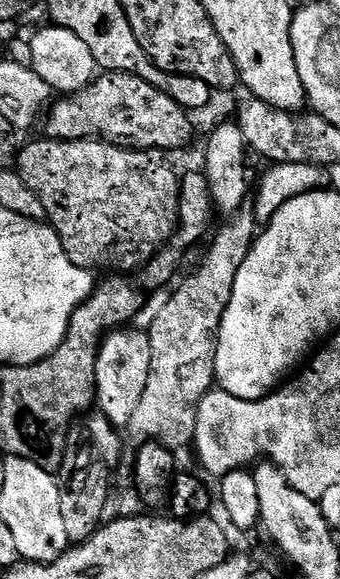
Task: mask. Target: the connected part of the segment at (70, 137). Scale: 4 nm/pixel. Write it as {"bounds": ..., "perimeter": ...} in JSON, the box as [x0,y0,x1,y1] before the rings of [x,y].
{"bounds":[45,72,194,149],"perimeter":[[[103,72],[95,76],[87,89],[71,93],[55,100],[45,114],[45,136],[52,141],[96,141],[103,140],[117,143],[121,149],[182,149],[194,137],[194,125],[190,122],[191,114],[182,108],[176,99],[160,91],[152,83],[140,79],[135,73]]]}

